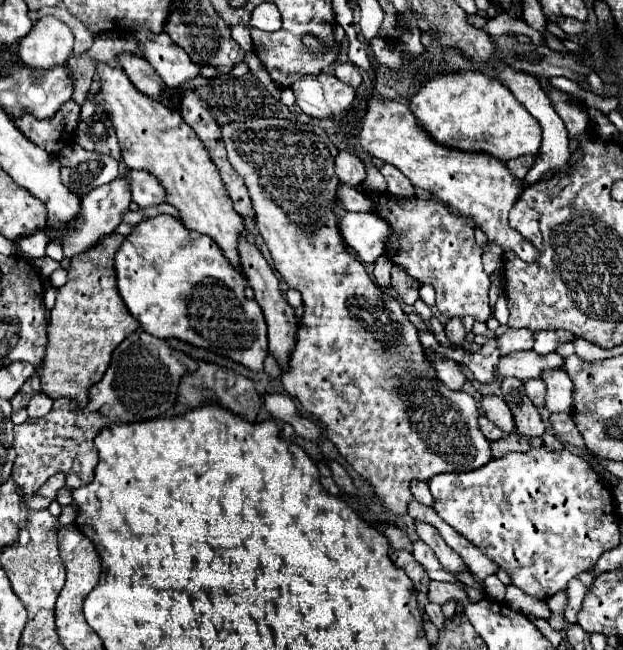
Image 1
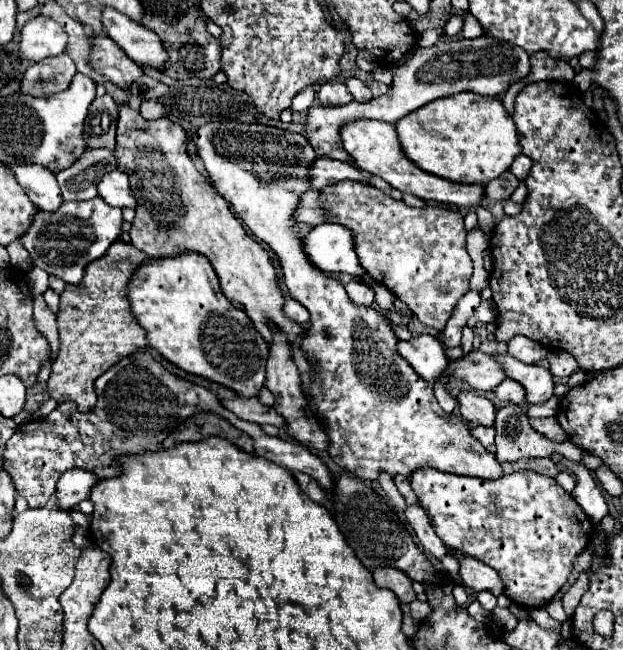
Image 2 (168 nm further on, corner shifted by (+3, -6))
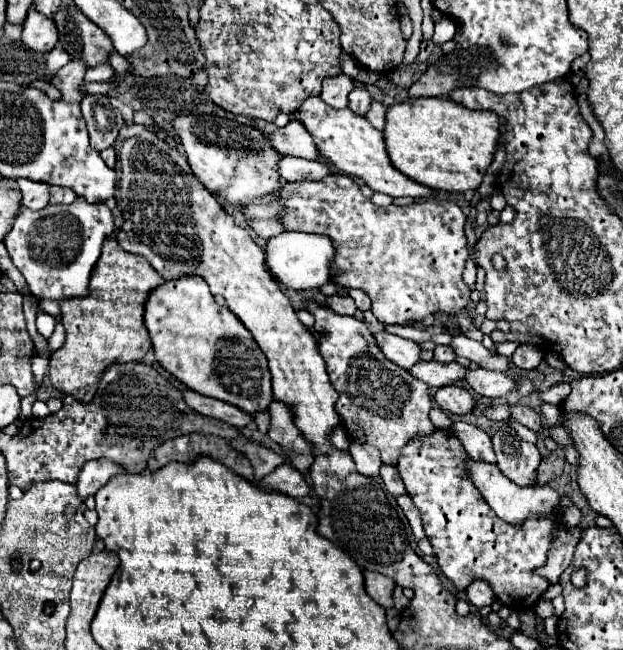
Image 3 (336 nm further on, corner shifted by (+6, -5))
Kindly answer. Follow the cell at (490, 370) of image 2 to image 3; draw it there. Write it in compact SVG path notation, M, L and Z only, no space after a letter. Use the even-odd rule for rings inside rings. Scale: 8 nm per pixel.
M417 362L417 366L409 368L409 374L413 374L413 378L425 382L431 390L437 390L441 386L449 386L455 382L463 382L465 378L465 370L461 364L457 362L449 362L449 364L441 364L441 362Z

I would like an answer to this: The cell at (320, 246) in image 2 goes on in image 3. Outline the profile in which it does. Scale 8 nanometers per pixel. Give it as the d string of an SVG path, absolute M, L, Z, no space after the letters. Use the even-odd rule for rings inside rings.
M283 232L275 238L269 238L265 248L265 266L269 274L289 290L315 290L321 288L329 280L329 264L333 262L333 244L329 238L319 234L303 234L303 232Z

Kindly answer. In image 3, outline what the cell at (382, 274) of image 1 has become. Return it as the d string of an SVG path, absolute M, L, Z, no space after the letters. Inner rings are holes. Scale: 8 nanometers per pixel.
M329 296L325 300L325 306L333 308L333 312L341 314L341 316L353 316L357 312L355 302L349 296L345 296L345 298L341 298L341 296Z

